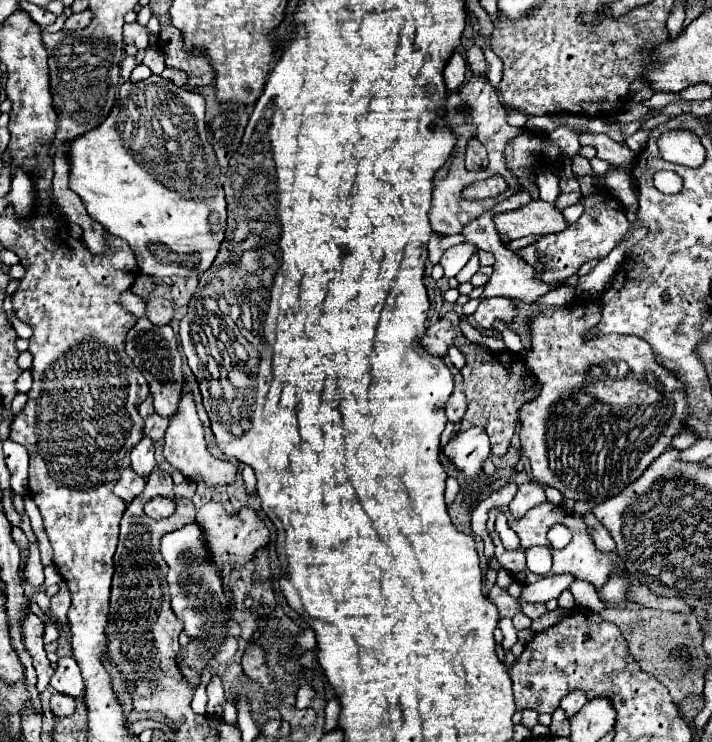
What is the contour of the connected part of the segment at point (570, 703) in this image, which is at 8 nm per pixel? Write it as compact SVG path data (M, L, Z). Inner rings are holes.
M573 692L573 694L569 694L569 696L565 696L565 698L561 700L561 708L565 710L565 716L571 718L571 716L575 716L575 714L585 706L585 702L587 702L585 694Z

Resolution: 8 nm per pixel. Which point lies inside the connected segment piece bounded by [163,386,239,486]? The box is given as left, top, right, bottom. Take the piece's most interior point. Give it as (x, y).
(184, 449)

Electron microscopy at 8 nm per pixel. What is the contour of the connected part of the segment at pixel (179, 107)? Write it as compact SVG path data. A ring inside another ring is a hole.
M151 76L143 82L131 84L125 82L119 90L119 98L109 114L109 118L93 132L73 140L69 144L69 160L71 160L71 190L75 190L81 200L87 206L87 212L93 220L101 222L103 226L107 226L107 230L119 238L123 238L125 242L129 242L129 246L133 248L133 252L137 254L137 262L141 266L141 272L147 276L155 276L155 278L167 278L167 276L199 276L205 270L209 270L209 266L213 264L219 246L225 238L225 218L227 218L227 204L225 204L225 194L223 194L223 186L221 186L221 168L217 164L213 146L207 140L207 132L205 132L205 100L199 94L193 94L185 88L177 88L173 86L169 80L163 80L161 76Z

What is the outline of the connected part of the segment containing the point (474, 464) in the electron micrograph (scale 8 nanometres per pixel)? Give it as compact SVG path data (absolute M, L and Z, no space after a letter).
M469 428L451 436L443 454L453 466L457 466L465 476L475 478L481 472L481 464L491 454L489 438L481 428Z

